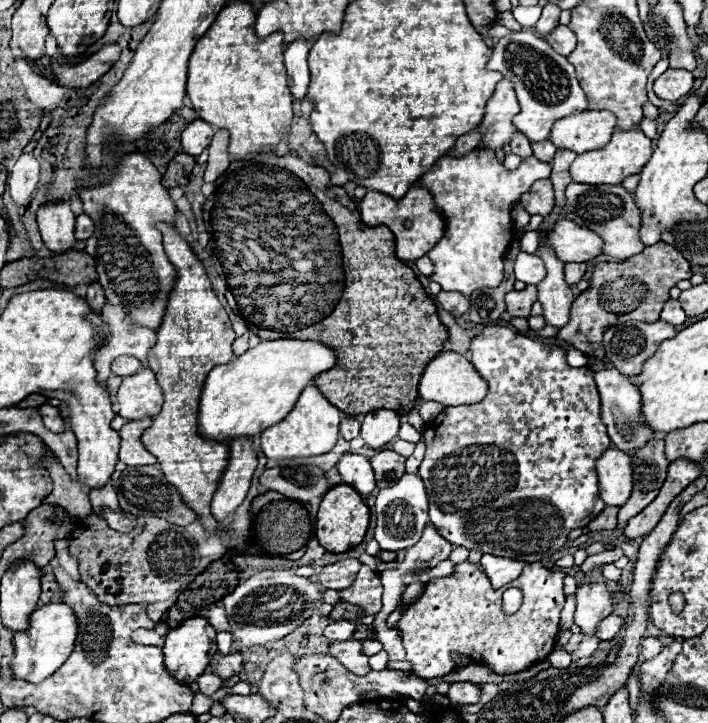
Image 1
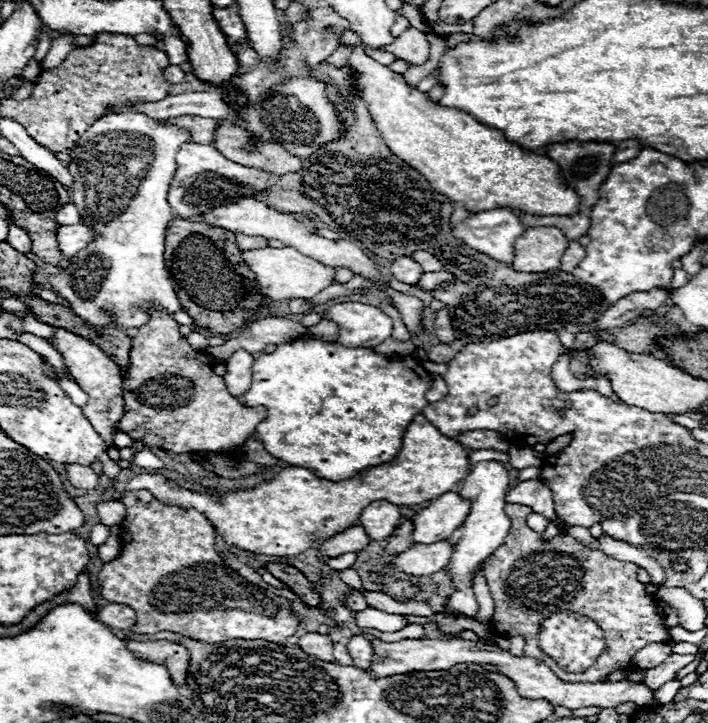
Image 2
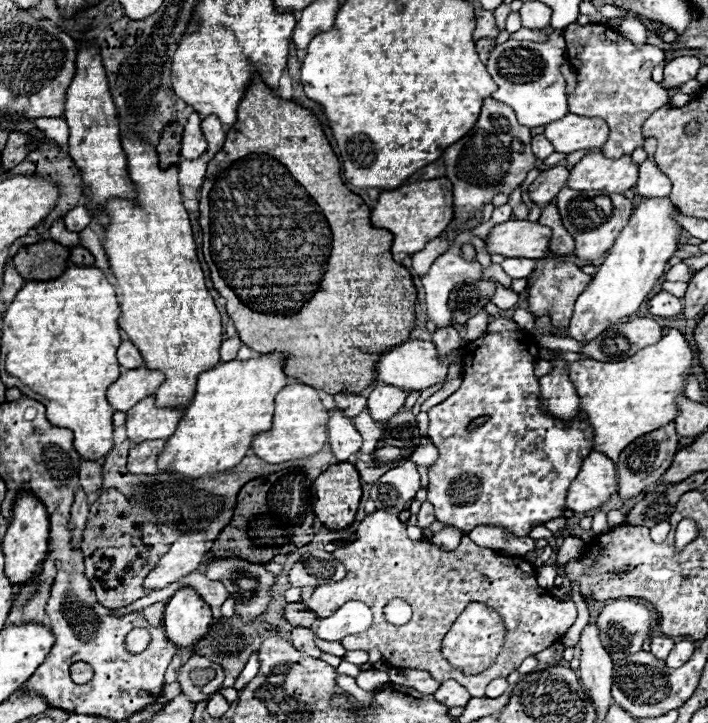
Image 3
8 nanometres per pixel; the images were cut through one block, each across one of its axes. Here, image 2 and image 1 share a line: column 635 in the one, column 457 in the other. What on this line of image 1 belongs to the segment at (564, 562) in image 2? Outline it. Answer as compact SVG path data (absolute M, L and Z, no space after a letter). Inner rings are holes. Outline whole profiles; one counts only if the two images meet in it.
M462 562L454 566L454 572L444 578L432 578L426 584L422 596L412 602L406 612L402 612L400 620L396 622L396 630L402 636L404 648L408 652L408 660L412 662L412 670L420 678L438 678L446 676L456 668L454 654L464 654L474 660L480 660L482 664L490 666L494 674L506 676L516 674L526 668L530 668L536 660L544 660L556 646L556 638L560 632L560 612L564 606L564 572L552 572L542 566L542 562L526 564L520 578L510 582L508 586L522 590L522 606L516 614L504 614L502 612L502 594L492 590L488 576L476 562Z

